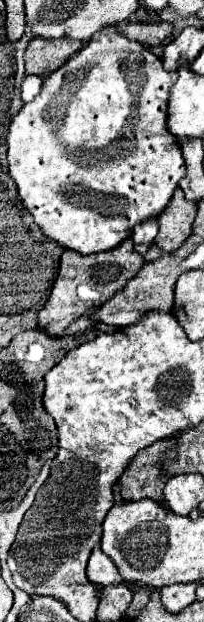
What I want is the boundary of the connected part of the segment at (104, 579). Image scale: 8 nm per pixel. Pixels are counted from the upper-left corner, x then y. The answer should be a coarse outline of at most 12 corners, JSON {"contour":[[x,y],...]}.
{"contour":[[94,547],[86,574],[102,587],[122,581],[110,557]]}

